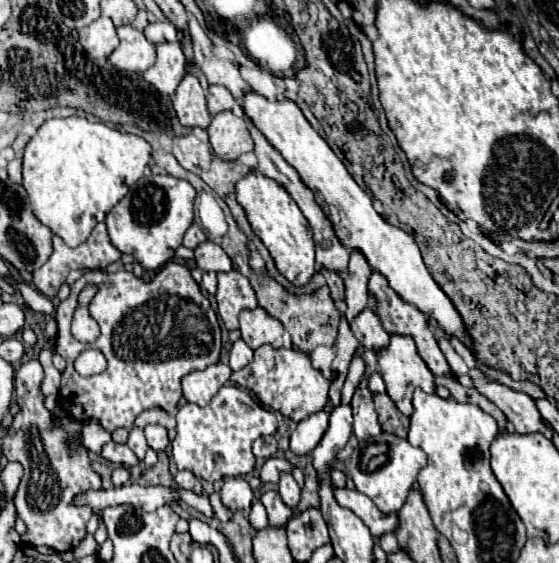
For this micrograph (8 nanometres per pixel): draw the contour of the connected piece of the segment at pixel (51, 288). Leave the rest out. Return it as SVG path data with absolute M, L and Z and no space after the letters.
M99 222L93 228L91 236L83 244L79 244L77 248L69 248L59 236L53 236L53 254L49 256L49 260L41 268L37 268L33 272L33 286L41 294L45 294L47 298L55 298L55 294L59 292L61 284L65 282L65 276L67 276L69 270L73 270L73 268L77 268L77 270L81 270L81 268L105 268L105 266L117 262L119 258L121 258L121 252L111 244L105 222Z

